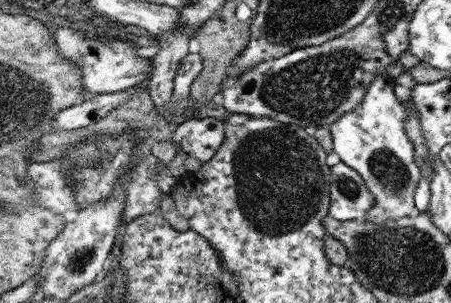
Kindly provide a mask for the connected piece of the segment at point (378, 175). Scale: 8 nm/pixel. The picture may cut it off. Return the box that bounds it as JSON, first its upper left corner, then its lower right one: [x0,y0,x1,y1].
[328,74,422,224]

